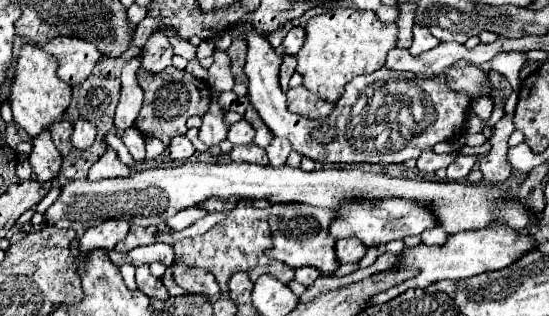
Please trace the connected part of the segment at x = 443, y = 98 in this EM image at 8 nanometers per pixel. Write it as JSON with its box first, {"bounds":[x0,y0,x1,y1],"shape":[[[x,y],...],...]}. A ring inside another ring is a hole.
{"bounds":[228,22,470,162],"shape":[[[236,22],[228,28],[228,32],[232,34],[232,38],[242,38],[248,44],[244,72],[248,76],[250,104],[256,108],[274,136],[286,138],[292,144],[292,150],[312,158],[314,162],[406,162],[410,158],[420,158],[420,154],[432,150],[436,142],[452,140],[464,130],[464,120],[470,110],[470,98],[452,92],[444,82],[446,76],[426,80],[426,86],[424,80],[420,80],[420,86],[414,86],[414,82],[418,80],[414,80],[410,72],[390,74],[388,68],[380,68],[372,74],[354,78],[346,86],[346,92],[330,118],[308,120],[300,114],[290,112],[284,104],[284,94],[278,84],[280,54],[270,46],[268,38],[264,38],[250,22]],[[374,78],[384,80],[378,82],[380,86],[374,86]]]}

